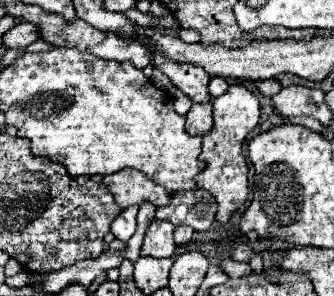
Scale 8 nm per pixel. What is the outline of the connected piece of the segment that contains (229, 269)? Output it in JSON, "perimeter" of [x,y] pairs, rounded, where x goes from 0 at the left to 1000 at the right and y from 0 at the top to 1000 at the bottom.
{"perimeter":[[[677,872],[677,878],[665,878],[665,885],[659,885],[659,899],[665,899],[671,912],[677,912],[677,926],[683,926],[689,939],[719,939],[719,932],[743,932],[743,926],[754,919],[749,892],[719,892],[719,885],[695,878],[695,872]]]}

